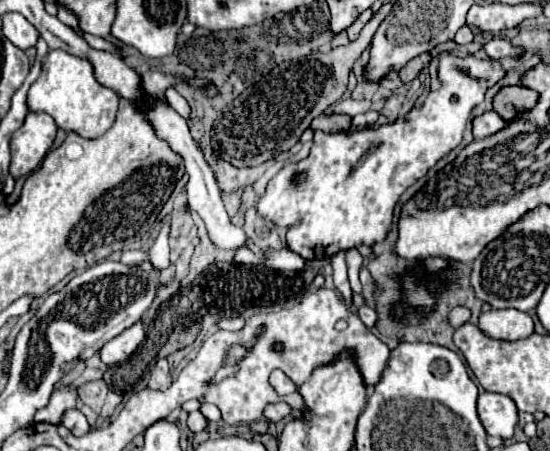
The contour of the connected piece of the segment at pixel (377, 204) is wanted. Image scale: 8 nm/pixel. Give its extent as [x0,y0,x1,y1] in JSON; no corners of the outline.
[256,52,506,260]

